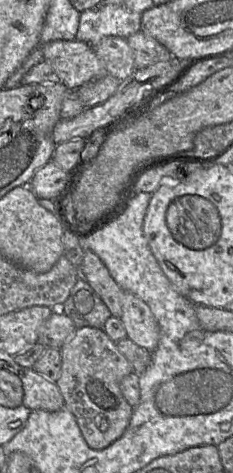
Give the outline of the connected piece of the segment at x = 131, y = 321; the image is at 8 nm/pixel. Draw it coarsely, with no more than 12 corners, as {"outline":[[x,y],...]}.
{"outline":[[123,291],[126,337],[153,352],[159,326],[149,306]]}

